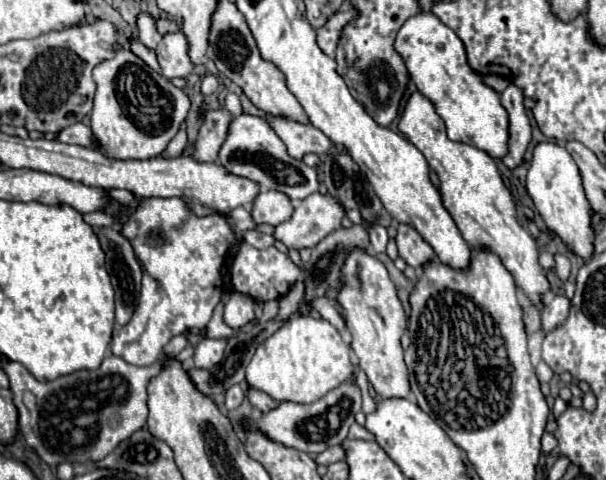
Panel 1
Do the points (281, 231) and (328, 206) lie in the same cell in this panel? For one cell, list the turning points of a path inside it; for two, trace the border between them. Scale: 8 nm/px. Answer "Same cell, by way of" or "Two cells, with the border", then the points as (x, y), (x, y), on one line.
Same cell, by way of (296, 231)

